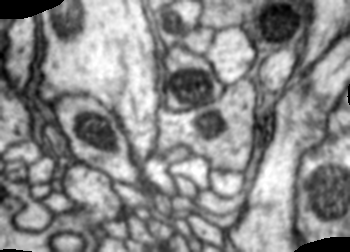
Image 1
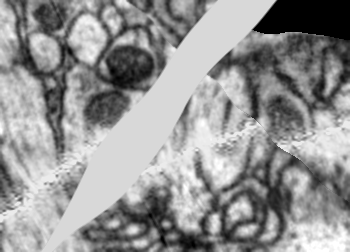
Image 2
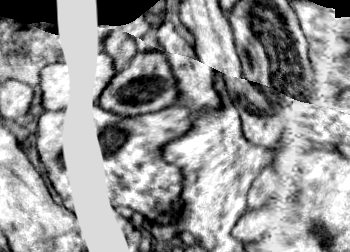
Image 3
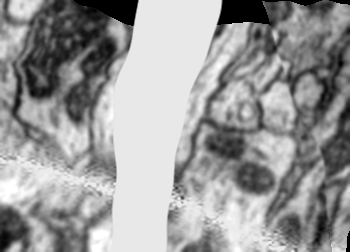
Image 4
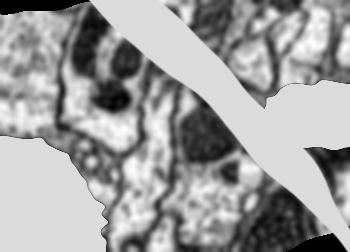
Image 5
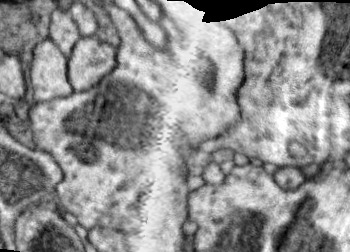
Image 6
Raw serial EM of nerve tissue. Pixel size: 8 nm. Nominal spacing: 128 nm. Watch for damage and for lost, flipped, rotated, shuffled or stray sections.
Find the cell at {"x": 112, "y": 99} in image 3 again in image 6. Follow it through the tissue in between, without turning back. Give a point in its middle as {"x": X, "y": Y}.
{"x": 88, "y": 61}

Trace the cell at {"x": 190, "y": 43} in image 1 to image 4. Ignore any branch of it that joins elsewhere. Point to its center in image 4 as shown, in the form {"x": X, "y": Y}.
{"x": 262, "y": 78}

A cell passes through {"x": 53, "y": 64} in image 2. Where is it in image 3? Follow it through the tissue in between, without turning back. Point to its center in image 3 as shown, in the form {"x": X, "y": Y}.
{"x": 12, "y": 98}

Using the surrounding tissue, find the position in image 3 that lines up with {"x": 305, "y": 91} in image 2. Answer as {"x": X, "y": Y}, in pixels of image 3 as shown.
{"x": 304, "y": 71}

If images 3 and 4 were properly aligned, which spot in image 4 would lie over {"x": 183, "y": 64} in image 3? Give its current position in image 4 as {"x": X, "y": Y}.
{"x": 198, "y": 94}

